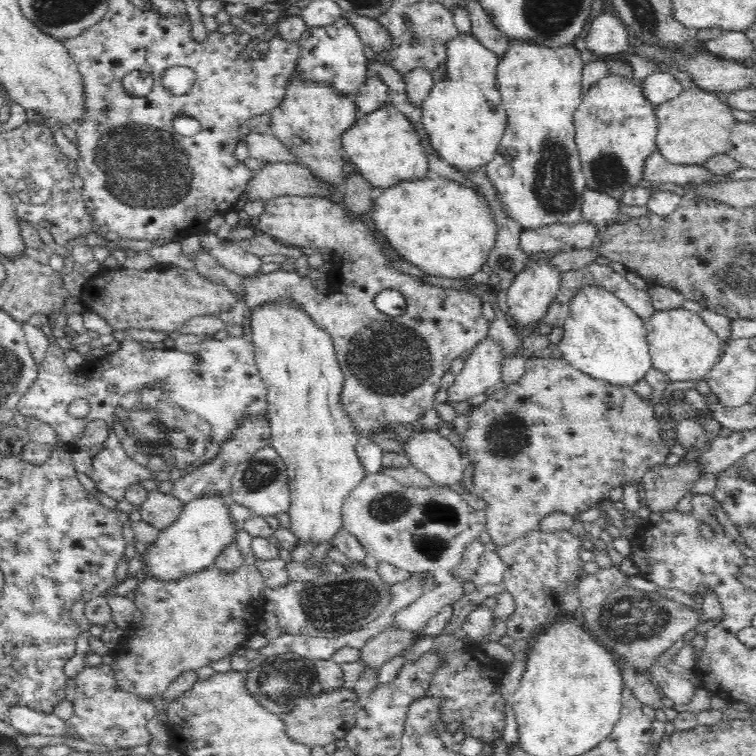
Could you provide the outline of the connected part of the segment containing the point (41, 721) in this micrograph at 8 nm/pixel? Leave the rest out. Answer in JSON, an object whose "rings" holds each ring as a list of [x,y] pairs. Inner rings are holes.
{"rings":[[[10,704],[8,723],[25,735],[66,736],[70,727],[58,716],[45,716],[26,706]]]}

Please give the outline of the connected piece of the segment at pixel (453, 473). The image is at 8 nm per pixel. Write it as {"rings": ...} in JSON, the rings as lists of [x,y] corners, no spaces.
{"rings":[[[423,427],[404,440],[404,456],[412,466],[426,473],[436,484],[460,483],[462,455],[448,437]]]}

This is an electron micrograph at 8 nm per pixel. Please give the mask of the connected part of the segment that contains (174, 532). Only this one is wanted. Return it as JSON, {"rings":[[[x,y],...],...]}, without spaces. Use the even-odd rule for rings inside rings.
{"rings":[[[196,499],[186,503],[182,516],[168,528],[159,531],[156,540],[142,554],[140,572],[156,583],[176,583],[188,575],[200,572],[215,564],[216,557],[232,538],[236,538],[236,526],[222,499]]]}

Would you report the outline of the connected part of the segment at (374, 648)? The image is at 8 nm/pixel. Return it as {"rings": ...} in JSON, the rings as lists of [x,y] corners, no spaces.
{"rings":[[[388,627],[361,648],[359,661],[364,668],[380,670],[394,656],[402,654],[402,651],[411,646],[416,639],[418,639],[417,635]]]}

